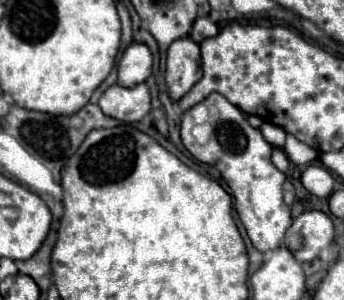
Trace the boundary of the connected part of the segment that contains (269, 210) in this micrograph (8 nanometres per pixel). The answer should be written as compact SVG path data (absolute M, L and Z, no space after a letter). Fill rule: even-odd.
M212 92L206 100L202 100L200 104L184 112L180 136L186 150L196 160L214 166L230 186L236 200L234 206L236 206L238 218L242 220L254 248L260 252L276 250L276 246L280 246L286 230L292 224L292 214L282 200L282 184L286 176L272 164L270 160L272 146L266 144L258 128L252 128L246 116L234 104L230 104L222 94ZM200 110L210 110L210 116L204 124L200 124ZM202 128L208 134L204 142L200 142L194 136L194 132Z

